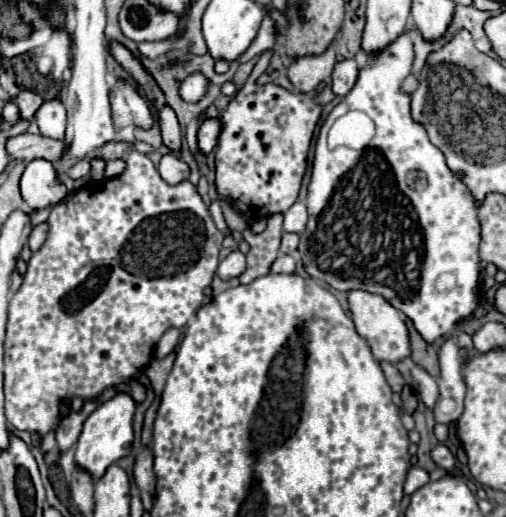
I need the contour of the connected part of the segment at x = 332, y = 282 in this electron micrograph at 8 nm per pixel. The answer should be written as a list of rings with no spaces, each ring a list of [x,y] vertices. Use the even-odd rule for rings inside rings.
[[[403,33],[403,35],[401,35],[401,37],[399,37],[399,39],[397,39],[397,41],[393,41],[393,43],[391,43],[391,45],[389,45],[389,47],[387,47],[387,49],[385,49],[385,51],[383,51],[383,53],[379,53],[379,55],[375,55],[375,57],[369,57],[369,61],[367,61],[367,65],[365,65],[365,67],[363,67],[363,69],[361,69],[361,71],[359,71],[359,79],[357,79],[357,83],[355,83],[355,87],[353,87],[353,89],[351,89],[351,91],[349,91],[349,93],[347,93],[347,95],[345,95],[345,99],[343,99],[343,101],[341,101],[341,103],[339,103],[339,105],[337,105],[337,107],[335,107],[335,109],[333,109],[333,111],[331,111],[331,113],[329,113],[329,117],[327,117],[327,119],[325,119],[325,123],[323,123],[323,127],[321,127],[321,133],[319,133],[319,139],[317,139],[317,147],[315,147],[315,159],[313,159],[313,169],[311,169],[311,183],[309,183],[309,187],[307,187],[307,191],[309,191],[309,193],[307,193],[307,213],[309,213],[309,221],[307,221],[307,227],[305,227],[305,231],[303,231],[303,233],[301,233],[301,241],[299,241],[299,253],[301,253],[301,261],[303,261],[303,267],[305,267],[305,271],[307,271],[307,273],[309,273],[309,277],[313,277],[313,279],[321,279],[321,281],[325,281],[325,283],[327,283],[327,285],[329,285],[329,287],[333,287],[333,289],[337,289],[337,291],[345,291],[345,293],[349,293],[349,291],[355,291],[355,289],[361,289],[361,291],[369,291],[369,293],[377,293],[377,295],[383,295],[383,297],[385,297],[385,299],[387,299],[387,303],[391,303],[391,305],[393,305],[393,307],[395,307],[395,309],[399,309],[399,311],[401,311],[401,313],[403,313],[403,315],[405,315],[405,317],[409,317],[409,319],[411,319],[411,321],[413,321],[413,325],[415,325],[415,329],[417,329],[417,331],[419,331],[419,335],[423,335],[423,339],[427,339],[427,343],[431,343],[431,345],[433,345],[433,343],[435,343],[435,341],[437,341],[437,339],[441,339],[441,337],[445,337],[445,335],[449,335],[449,333],[453,333],[453,331],[455,331],[455,329],[457,329],[457,325],[459,325],[459,323],[463,323],[463,321],[469,321],[469,319],[473,319],[473,313],[475,313],[475,311],[477,311],[477,307],[479,307],[479,305],[481,305],[481,297],[479,297],[479,295],[481,295],[481,291],[479,291],[479,275],[481,275],[481,259],[479,259],[479,239],[481,239],[481,235],[479,235],[479,215],[477,215],[477,205],[475,205],[475,197],[473,197],[473,195],[471,195],[471,191],[467,191],[467,185],[465,185],[465,183],[463,183],[463,181],[461,181],[461,179],[459,179],[459,177],[457,177],[457,175],[455,175],[455,173],[453,173],[453,171],[451,171],[451,169],[449,169],[449,167],[447,167],[447,163],[445,163],[445,157],[443,157],[443,153],[441,153],[441,151],[439,151],[439,149],[437,149],[437,147],[435,147],[435,145],[433,145],[433,143],[431,143],[431,141],[429,141],[429,137],[427,137],[427,131],[425,131],[425,127],[423,127],[423,125],[421,125],[421,123],[417,123],[417,121],[415,121],[415,119],[413,119],[413,117],[411,117],[411,95],[405,95],[405,93],[403,93],[403,91],[401,91],[401,83],[403,83],[403,79],[405,79],[405,77],[407,77],[407,75],[409,75],[409,73],[411,73],[411,65],[413,65],[413,45],[411,45],[411,41],[409,41],[409,37],[407,37],[407,33]],[[351,109],[357,109],[357,111],[363,111],[363,113],[367,113],[367,115],[369,115],[369,117],[371,117],[371,119],[373,119],[373,121],[375,121],[375,127],[377,127],[377,133],[375,133],[375,139],[373,139],[373,141],[371,141],[371,143],[369,143],[369,145],[367,145],[367,147],[365,147],[365,149],[363,149],[363,151],[355,151],[355,149],[349,149],[349,147],[337,147],[337,149],[333,149],[333,151],[331,151],[331,149],[327,149],[327,131],[329,131],[329,125],[333,125],[333,121],[335,121],[335,119],[337,119],[337,117],[341,117],[341,115],[345,115],[345,113],[347,113],[347,111],[351,111]],[[321,235],[325,235],[325,237],[327,237],[327,241],[323,241],[323,237],[321,237]],[[443,271],[451,271],[451,273],[448,273],[448,274],[442,274],[442,275],[440,275],[440,276],[439,276],[439,278],[438,278],[438,279],[437,279],[437,275],[439,275],[439,273],[443,273]],[[433,279],[437,279],[437,280],[436,280],[436,283],[435,283],[435,287],[436,287],[436,289],[437,289],[437,290],[438,290],[438,291],[439,291],[439,295],[437,295],[437,293],[435,293],[435,291],[433,291]]]

